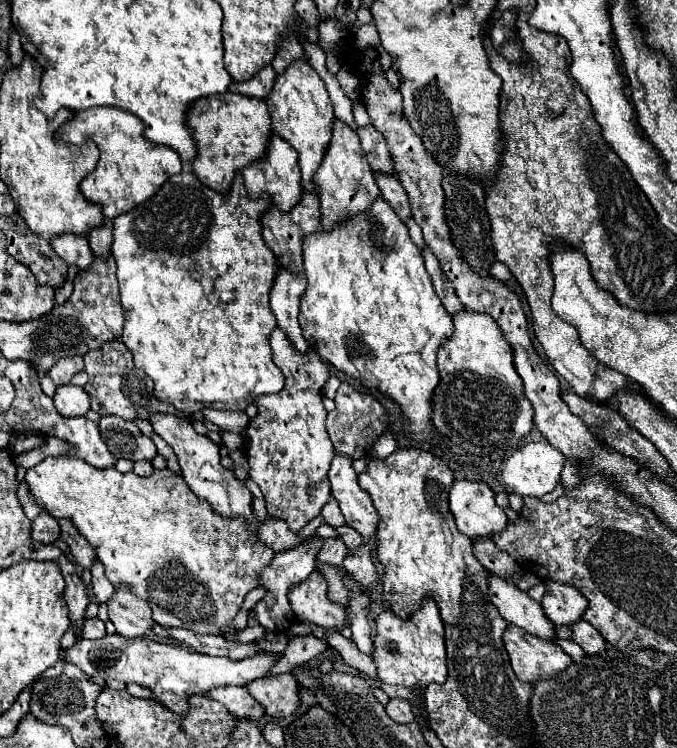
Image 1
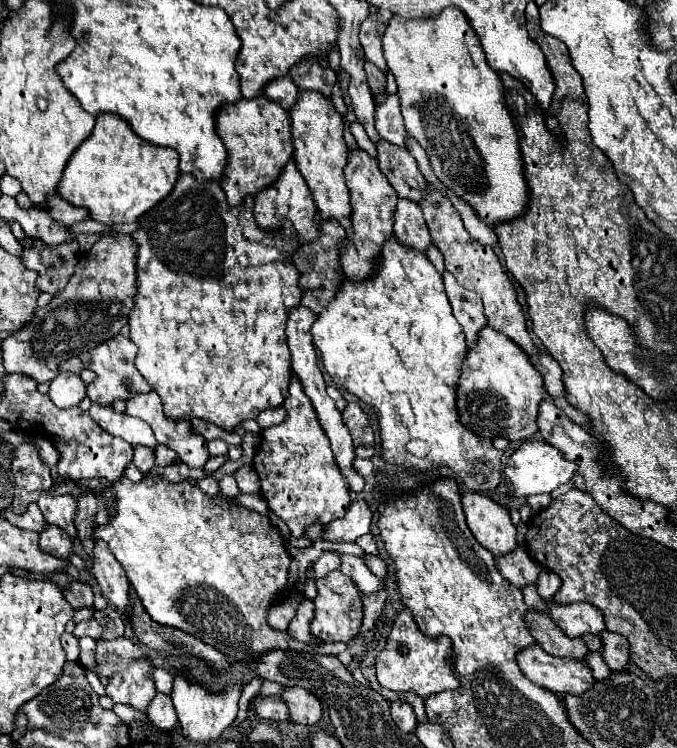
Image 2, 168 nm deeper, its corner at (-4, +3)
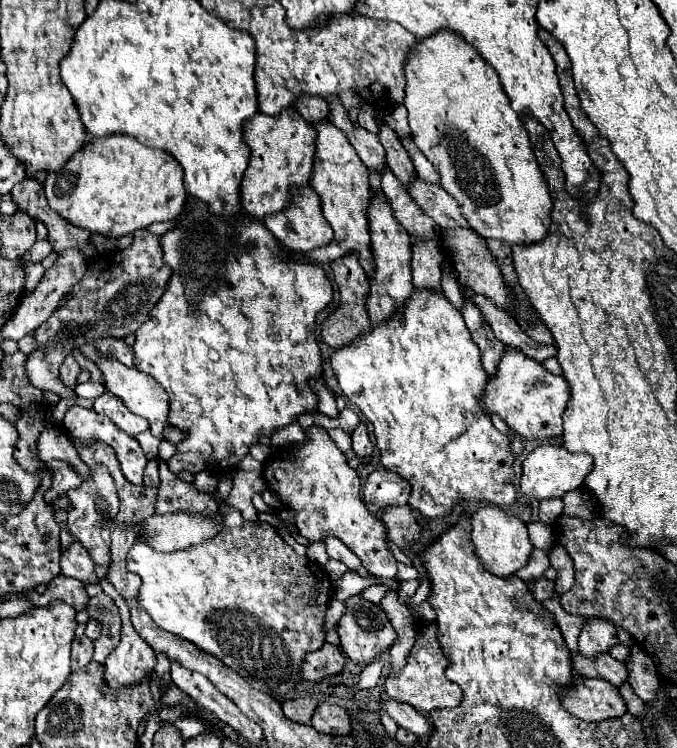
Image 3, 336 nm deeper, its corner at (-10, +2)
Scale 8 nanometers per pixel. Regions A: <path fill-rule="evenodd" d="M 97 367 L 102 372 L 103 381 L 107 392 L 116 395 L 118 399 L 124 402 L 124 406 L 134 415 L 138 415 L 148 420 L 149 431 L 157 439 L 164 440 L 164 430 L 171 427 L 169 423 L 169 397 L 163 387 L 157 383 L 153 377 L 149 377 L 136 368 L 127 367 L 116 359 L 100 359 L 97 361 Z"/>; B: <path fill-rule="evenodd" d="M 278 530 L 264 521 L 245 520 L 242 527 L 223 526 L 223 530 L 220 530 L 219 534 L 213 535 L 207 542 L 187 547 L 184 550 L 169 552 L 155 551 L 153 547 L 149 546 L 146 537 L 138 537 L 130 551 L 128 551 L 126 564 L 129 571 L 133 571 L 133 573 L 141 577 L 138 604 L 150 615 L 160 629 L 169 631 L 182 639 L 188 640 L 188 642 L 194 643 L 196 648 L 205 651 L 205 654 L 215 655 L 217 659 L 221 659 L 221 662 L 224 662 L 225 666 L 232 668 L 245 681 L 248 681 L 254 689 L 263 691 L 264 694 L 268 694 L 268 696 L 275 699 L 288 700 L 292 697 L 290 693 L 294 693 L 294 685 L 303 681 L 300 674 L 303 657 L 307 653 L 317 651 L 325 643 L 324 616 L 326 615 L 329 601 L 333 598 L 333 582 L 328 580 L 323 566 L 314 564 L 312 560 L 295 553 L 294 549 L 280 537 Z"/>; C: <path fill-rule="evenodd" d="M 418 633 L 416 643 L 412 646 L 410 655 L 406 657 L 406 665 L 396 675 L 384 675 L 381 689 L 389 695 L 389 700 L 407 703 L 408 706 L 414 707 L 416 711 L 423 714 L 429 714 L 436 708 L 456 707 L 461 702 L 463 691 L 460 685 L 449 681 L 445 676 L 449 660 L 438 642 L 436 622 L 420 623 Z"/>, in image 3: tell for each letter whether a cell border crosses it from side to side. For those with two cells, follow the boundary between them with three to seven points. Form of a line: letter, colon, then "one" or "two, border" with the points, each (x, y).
A: one
B: one
C: one

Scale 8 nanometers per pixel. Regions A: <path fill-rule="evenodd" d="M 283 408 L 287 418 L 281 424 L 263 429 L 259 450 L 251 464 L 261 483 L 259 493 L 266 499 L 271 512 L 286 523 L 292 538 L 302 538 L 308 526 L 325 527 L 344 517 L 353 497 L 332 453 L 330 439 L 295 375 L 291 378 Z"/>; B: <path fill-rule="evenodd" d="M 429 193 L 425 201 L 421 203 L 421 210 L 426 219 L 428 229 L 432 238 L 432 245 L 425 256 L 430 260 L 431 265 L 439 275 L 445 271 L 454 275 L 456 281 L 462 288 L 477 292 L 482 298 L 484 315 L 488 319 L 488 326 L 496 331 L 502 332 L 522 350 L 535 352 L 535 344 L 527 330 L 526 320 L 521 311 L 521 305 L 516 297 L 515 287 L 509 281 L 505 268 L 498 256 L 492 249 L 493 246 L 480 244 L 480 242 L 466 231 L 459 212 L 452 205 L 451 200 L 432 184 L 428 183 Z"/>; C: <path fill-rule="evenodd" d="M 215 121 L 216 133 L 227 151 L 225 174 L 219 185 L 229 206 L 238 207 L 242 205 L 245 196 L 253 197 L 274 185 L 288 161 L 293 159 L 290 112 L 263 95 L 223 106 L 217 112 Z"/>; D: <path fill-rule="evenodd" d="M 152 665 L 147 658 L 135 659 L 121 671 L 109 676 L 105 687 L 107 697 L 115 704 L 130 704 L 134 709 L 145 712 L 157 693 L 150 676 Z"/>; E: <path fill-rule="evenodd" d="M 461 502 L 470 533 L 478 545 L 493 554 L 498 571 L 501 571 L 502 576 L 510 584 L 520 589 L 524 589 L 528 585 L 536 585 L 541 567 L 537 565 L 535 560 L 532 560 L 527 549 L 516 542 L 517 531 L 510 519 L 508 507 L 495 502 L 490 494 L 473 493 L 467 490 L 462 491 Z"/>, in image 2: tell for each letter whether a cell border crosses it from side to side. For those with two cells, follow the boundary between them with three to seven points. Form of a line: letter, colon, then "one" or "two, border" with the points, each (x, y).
A: one
B: two, border (433, 243), (443, 258), (446, 270)
C: one
D: one
E: two, border (519, 545), (513, 552), (494, 558)

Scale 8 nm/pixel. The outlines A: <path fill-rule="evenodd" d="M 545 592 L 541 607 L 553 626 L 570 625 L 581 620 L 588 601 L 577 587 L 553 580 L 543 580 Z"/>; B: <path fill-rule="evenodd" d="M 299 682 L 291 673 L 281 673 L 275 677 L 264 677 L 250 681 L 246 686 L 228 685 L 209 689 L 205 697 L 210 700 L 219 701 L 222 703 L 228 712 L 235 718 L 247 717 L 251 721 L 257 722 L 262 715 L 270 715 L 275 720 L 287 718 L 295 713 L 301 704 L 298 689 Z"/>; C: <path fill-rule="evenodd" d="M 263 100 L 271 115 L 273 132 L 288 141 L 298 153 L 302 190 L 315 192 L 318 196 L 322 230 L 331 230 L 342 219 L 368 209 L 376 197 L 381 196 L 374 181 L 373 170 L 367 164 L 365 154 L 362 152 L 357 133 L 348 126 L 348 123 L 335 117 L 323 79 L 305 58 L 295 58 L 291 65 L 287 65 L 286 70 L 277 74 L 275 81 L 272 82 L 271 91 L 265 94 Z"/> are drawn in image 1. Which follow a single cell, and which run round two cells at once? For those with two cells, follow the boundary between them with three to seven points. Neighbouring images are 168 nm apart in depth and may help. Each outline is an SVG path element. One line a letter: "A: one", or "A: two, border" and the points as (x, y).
A: one
B: two, border (245, 686), (244, 688), (263, 708), (265, 713)
C: two, border (335, 117), (331, 124), (331, 137), (312, 176), (315, 191)

